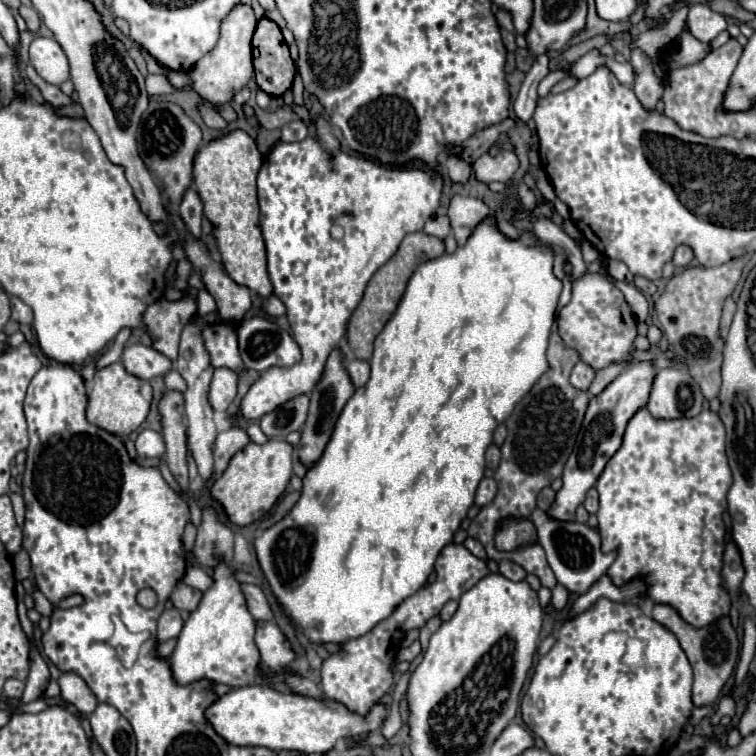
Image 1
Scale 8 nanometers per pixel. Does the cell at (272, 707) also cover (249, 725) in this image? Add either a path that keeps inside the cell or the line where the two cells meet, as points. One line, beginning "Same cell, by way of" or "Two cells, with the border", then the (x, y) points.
Same cell, by way of (261, 715)

